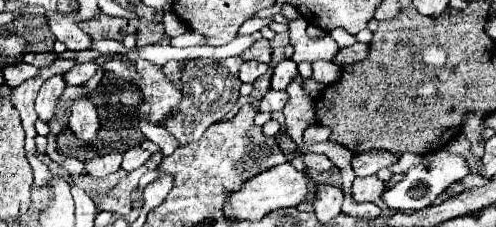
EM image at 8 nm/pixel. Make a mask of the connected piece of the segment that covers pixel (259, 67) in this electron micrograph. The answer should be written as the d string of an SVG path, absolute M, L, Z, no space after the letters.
M244 62L244 64L240 66L238 78L240 78L242 82L252 84L252 82L254 82L258 76L262 76L266 70L268 70L268 64L262 64L262 62Z

